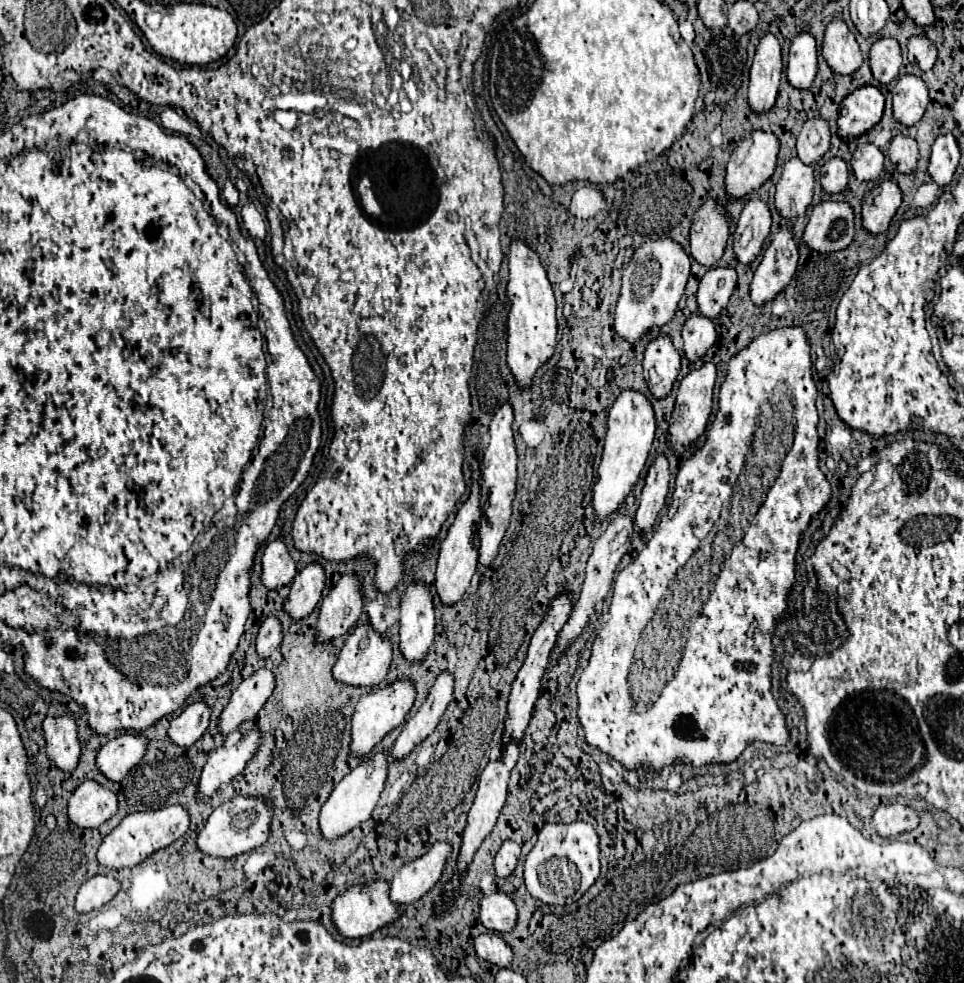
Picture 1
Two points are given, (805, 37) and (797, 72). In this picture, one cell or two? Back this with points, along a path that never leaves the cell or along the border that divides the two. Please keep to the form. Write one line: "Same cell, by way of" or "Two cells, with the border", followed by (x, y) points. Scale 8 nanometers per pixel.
Same cell, by way of (803, 55)

